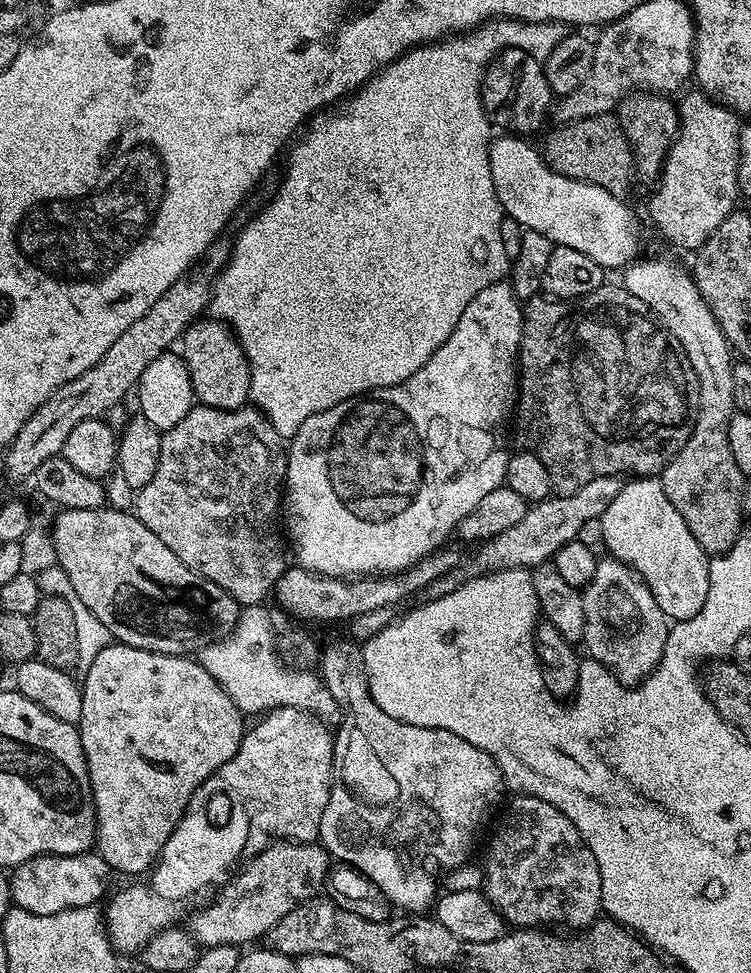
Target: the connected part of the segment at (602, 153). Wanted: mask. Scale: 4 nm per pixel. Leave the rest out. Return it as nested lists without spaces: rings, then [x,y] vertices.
[[[615,115],[591,116],[556,127],[560,128],[554,129],[545,138],[542,147],[544,161],[554,172],[575,180],[584,180],[587,184],[597,184],[615,196],[627,197],[628,187],[634,181],[632,147],[628,145],[624,129]]]

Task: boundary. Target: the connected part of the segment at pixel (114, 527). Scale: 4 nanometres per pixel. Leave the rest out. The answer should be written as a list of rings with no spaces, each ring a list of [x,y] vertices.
[[[105,506],[91,508],[90,510],[66,508],[57,511],[55,514],[57,516],[56,521],[52,524],[52,548],[56,551],[57,558],[60,559],[57,560],[58,567],[66,570],[66,578],[70,582],[74,594],[78,594],[82,606],[86,606],[86,610],[90,610],[90,614],[94,614],[94,618],[98,618],[98,622],[102,622],[102,626],[106,626],[106,630],[110,630],[113,641],[129,644],[142,650],[157,652],[158,654],[188,656],[189,654],[199,653],[200,649],[232,635],[240,617],[242,607],[240,603],[230,594],[226,594],[226,590],[222,590],[222,586],[214,586],[214,582],[202,578],[197,572],[186,567],[178,558],[178,554],[174,554],[174,550],[170,550],[170,546],[166,546],[166,542],[162,542],[162,538],[158,538],[158,534],[154,534],[154,530],[150,530],[150,526],[143,524],[131,511],[120,511],[111,506]]]

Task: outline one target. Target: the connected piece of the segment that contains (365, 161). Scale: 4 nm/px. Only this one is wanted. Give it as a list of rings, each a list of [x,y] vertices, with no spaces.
[[[493,18],[479,28],[463,33],[462,40],[473,44],[479,51],[478,54],[456,52],[455,46],[448,44],[447,39],[411,48],[393,64],[381,68],[343,105],[345,108],[341,112],[329,111],[327,114],[317,115],[307,125],[308,133],[291,145],[293,148],[288,156],[288,169],[284,172],[284,185],[277,190],[276,197],[241,230],[236,245],[231,245],[228,263],[212,284],[210,305],[211,315],[230,325],[246,354],[250,366],[251,403],[268,417],[268,421],[282,438],[291,438],[300,429],[302,422],[306,422],[306,418],[310,418],[315,412],[330,410],[330,406],[334,406],[336,402],[346,402],[364,392],[401,384],[406,378],[410,378],[410,374],[426,366],[434,350],[438,350],[438,346],[442,346],[442,342],[450,338],[454,326],[458,326],[458,318],[462,318],[462,310],[470,306],[474,294],[486,290],[486,286],[501,283],[509,275],[510,261],[502,246],[500,229],[500,223],[505,217],[504,208],[498,202],[488,161],[488,145],[493,139],[494,131],[488,125],[487,114],[480,111],[480,86],[484,83],[485,68],[505,48],[528,52],[536,60],[543,62],[547,60],[550,50],[554,50],[554,46],[562,42],[565,34],[566,28],[562,24],[525,24],[523,20]]]

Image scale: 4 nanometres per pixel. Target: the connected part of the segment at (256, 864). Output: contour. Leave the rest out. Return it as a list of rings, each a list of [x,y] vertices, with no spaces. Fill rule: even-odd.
[[[276,840],[262,849],[259,856],[251,857],[247,864],[215,893],[217,896],[213,904],[198,909],[192,921],[186,924],[187,931],[204,948],[227,944],[248,946],[244,944],[251,940],[259,941],[270,926],[286,918],[290,910],[305,900],[313,899],[319,893],[316,891],[325,887],[330,857],[316,842]]]

